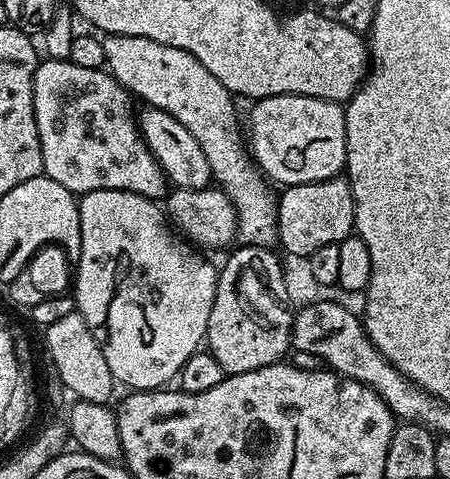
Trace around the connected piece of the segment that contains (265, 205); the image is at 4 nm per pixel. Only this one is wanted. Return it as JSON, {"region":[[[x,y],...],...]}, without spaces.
{"region":[[[121,34],[107,35],[103,44],[106,52],[104,65],[108,73],[130,95],[142,98],[148,106],[170,112],[170,116],[174,116],[174,120],[184,125],[190,136],[202,144],[213,179],[230,196],[236,209],[239,241],[249,246],[275,247],[278,242],[278,194],[271,190],[269,179],[254,161],[242,137],[242,122],[236,119],[236,106],[232,103],[235,102],[234,95],[197,58],[182,48],[158,44],[158,40],[142,36]]]}

